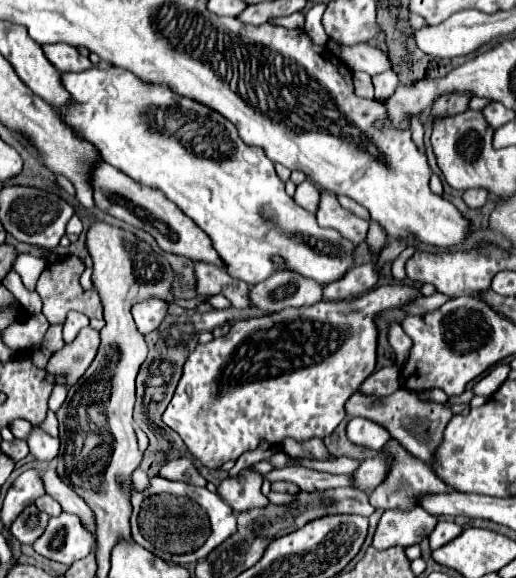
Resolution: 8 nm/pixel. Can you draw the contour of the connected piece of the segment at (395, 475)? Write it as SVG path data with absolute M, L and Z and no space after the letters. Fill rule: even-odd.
M389 440L389 444L381 452L385 452L389 456L391 464L389 464L389 476L385 476L381 486L377 486L369 496L369 502L375 508L405 510L405 508L419 506L417 496L423 496L425 492L457 492L457 490L449 488L449 484L445 484L425 462L421 462L421 460L413 458L409 452L405 452L405 448L401 448L401 444L397 444L395 440Z

